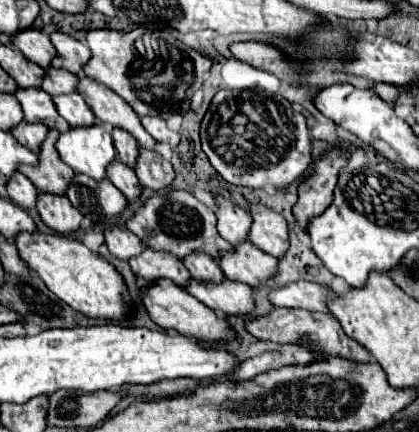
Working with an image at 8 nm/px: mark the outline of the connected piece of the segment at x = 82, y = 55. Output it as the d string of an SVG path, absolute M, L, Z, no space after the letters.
M54 32L50 40L56 48L56 56L52 58L50 64L54 68L66 68L72 74L82 72L82 64L86 64L86 60L90 58L90 50L86 48L86 44L72 36L58 34L58 32Z

